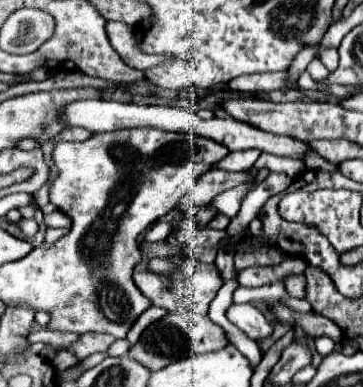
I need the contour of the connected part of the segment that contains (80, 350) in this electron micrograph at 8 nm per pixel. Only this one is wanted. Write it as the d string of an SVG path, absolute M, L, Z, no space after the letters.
M84 333L78 337L78 341L74 341L68 351L72 351L78 361L86 359L88 355L96 353L96 351L106 351L110 347L110 343L114 341L112 335L102 335L102 333Z

